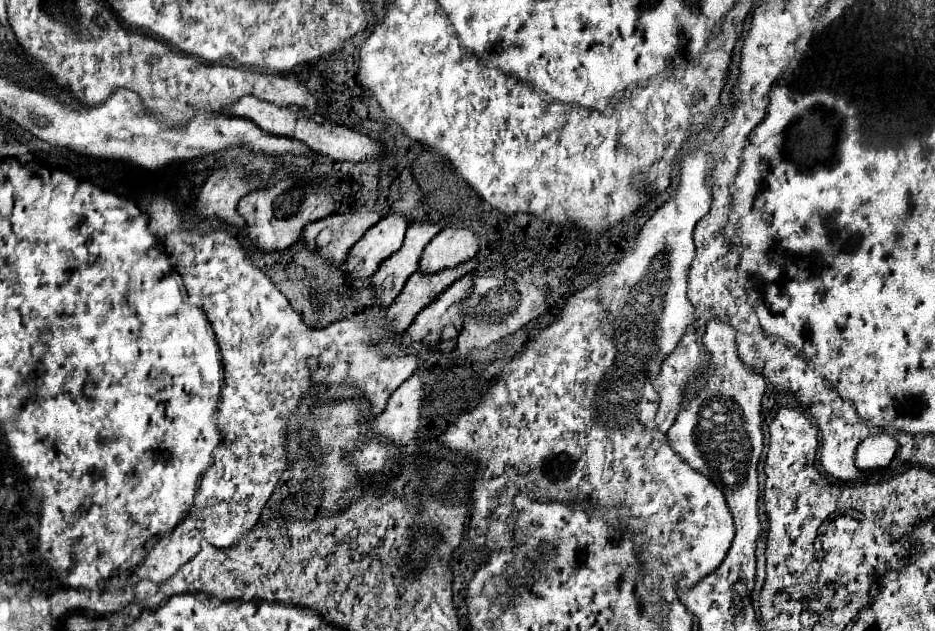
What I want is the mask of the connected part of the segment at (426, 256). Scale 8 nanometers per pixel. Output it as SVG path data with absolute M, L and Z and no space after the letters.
M445 227L433 241L425 247L419 271L435 273L435 269L445 269L469 261L479 251L477 233L471 227Z

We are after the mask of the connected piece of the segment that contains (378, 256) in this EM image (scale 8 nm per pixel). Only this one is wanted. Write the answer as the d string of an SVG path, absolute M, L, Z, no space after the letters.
M401 213L385 215L353 249L349 251L347 261L343 263L343 271L351 273L351 277L369 277L377 271L377 267L395 251L401 249L405 229L409 221Z

